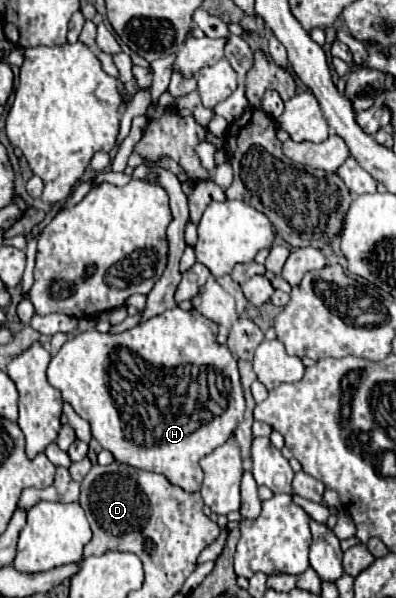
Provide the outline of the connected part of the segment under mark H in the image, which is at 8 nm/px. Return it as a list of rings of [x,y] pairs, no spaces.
[[[171,308],[119,334],[101,334],[95,328],[75,334],[51,358],[47,380],[59,388],[63,400],[91,424],[93,438],[109,450],[117,462],[157,472],[185,492],[197,492],[201,488],[203,470],[199,460],[233,436],[245,412],[237,358],[227,346],[217,342],[217,324],[197,310],[185,312]]]

